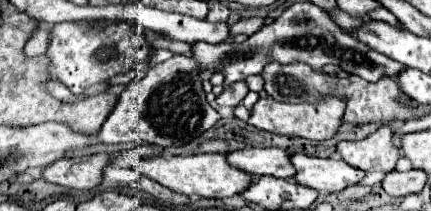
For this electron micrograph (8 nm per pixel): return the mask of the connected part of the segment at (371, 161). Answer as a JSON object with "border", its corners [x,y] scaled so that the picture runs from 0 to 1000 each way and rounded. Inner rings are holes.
{"border":[[[886,592],[840,668],[789,668],[780,716],[807,782],[821,782],[840,810],[886,820],[910,810],[928,744],[923,697],[910,678],[910,621],[900,592]]]}

